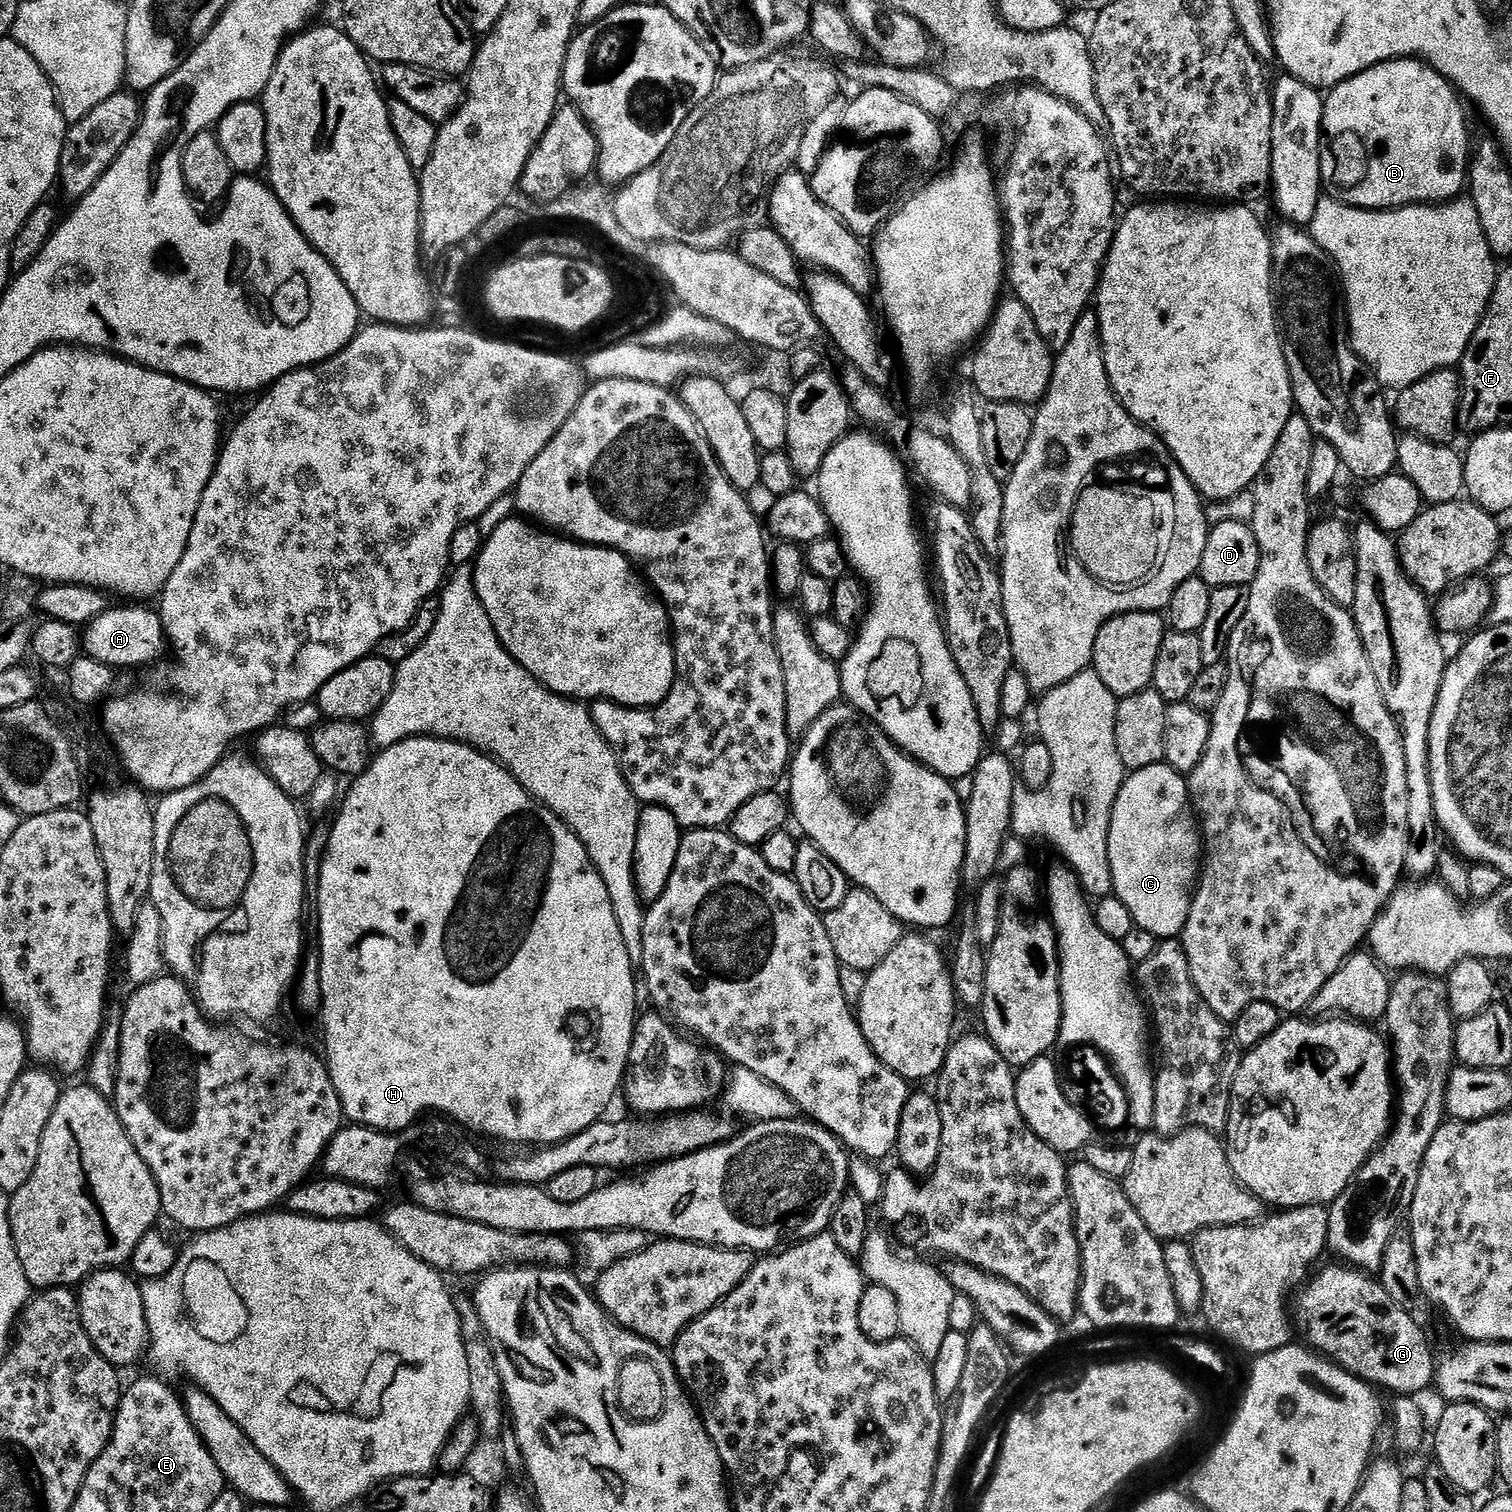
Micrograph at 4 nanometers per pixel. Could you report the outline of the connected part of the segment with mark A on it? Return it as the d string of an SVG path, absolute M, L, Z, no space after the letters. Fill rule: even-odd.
M148 606L109 607L98 618L94 618L83 629L82 652L85 657L97 660L113 670L120 668L140 668L152 664L160 656L164 647L164 628L160 625L159 615Z

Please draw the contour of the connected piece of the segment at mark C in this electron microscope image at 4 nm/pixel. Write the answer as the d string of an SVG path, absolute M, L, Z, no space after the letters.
M1161 762L1125 775L1124 785L1112 807L1112 817L1108 819L1107 859L1111 891L1132 915L1133 925L1157 938L1176 938L1184 931L1190 897L1198 880L1202 844L1194 831L1194 824L1188 821L1188 812L1190 816L1187 779Z

